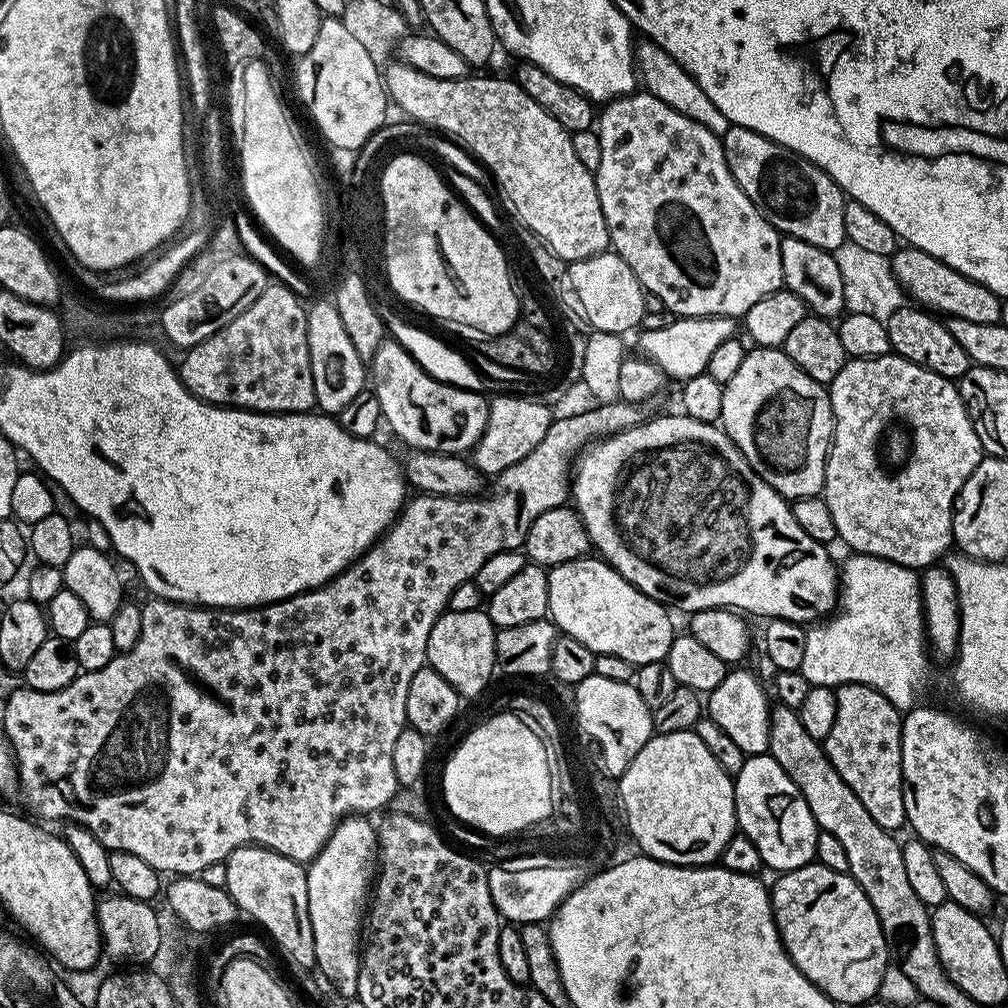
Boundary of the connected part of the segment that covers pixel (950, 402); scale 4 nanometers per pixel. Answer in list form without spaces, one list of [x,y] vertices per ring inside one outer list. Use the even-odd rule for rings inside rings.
[[[889,354],[879,356],[873,360],[849,359],[844,369],[834,378],[830,385],[832,397],[832,447],[828,454],[828,465],[824,475],[824,491],[822,493],[826,506],[830,506],[830,514],[834,518],[836,535],[841,541],[852,547],[853,553],[861,552],[878,558],[886,558],[895,564],[901,564],[907,568],[917,570],[927,569],[935,565],[936,560],[949,547],[953,547],[952,538],[952,514],[957,503],[960,491],[964,483],[970,478],[970,474],[978,467],[982,459],[980,439],[974,430],[974,426],[968,417],[966,406],[960,397],[960,389],[955,383],[914,362],[904,360],[901,356]]]

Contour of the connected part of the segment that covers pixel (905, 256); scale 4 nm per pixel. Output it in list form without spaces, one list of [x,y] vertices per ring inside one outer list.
[[[911,246],[897,247],[896,253],[890,259],[893,278],[909,297],[912,295],[916,299],[913,301],[919,307],[945,317],[966,318],[966,322],[1000,323],[1001,297],[995,296],[989,288],[974,282],[966,274],[946,266],[946,262]]]

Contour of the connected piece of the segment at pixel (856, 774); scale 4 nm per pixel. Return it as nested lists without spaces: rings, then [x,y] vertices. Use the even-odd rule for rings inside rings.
[[[841,684],[835,689],[837,713],[830,734],[822,741],[824,752],[830,758],[834,770],[858,794],[858,802],[866,806],[870,818],[878,822],[878,826],[889,830],[904,828],[906,821],[906,806],[904,805],[904,779],[902,778],[902,723],[901,709],[895,708],[891,702],[878,690],[865,684]]]

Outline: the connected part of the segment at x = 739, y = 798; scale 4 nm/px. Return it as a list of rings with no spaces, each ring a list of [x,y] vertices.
[[[767,754],[748,756],[742,770],[738,770],[738,774],[734,777],[734,783],[736,786],[734,790],[736,822],[739,831],[744,832],[746,838],[750,838],[750,842],[754,842],[754,846],[758,846],[761,861],[767,867],[769,864],[774,870],[773,873],[779,874],[798,870],[816,860],[816,834],[818,829],[814,822],[814,814],[810,814],[810,806],[806,806],[806,798],[802,798],[798,786],[794,786],[794,782],[790,782],[786,770],[782,770],[782,766],[778,766],[778,762],[774,762],[772,756]]]

